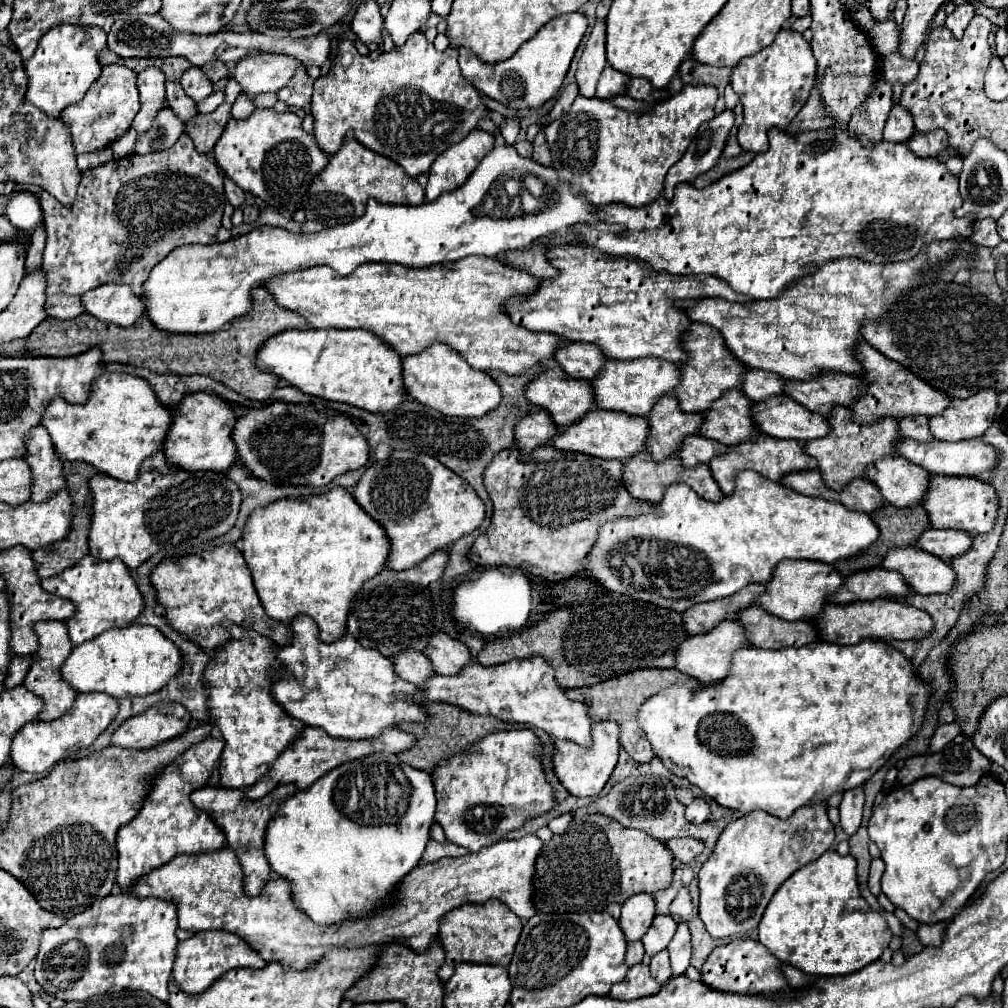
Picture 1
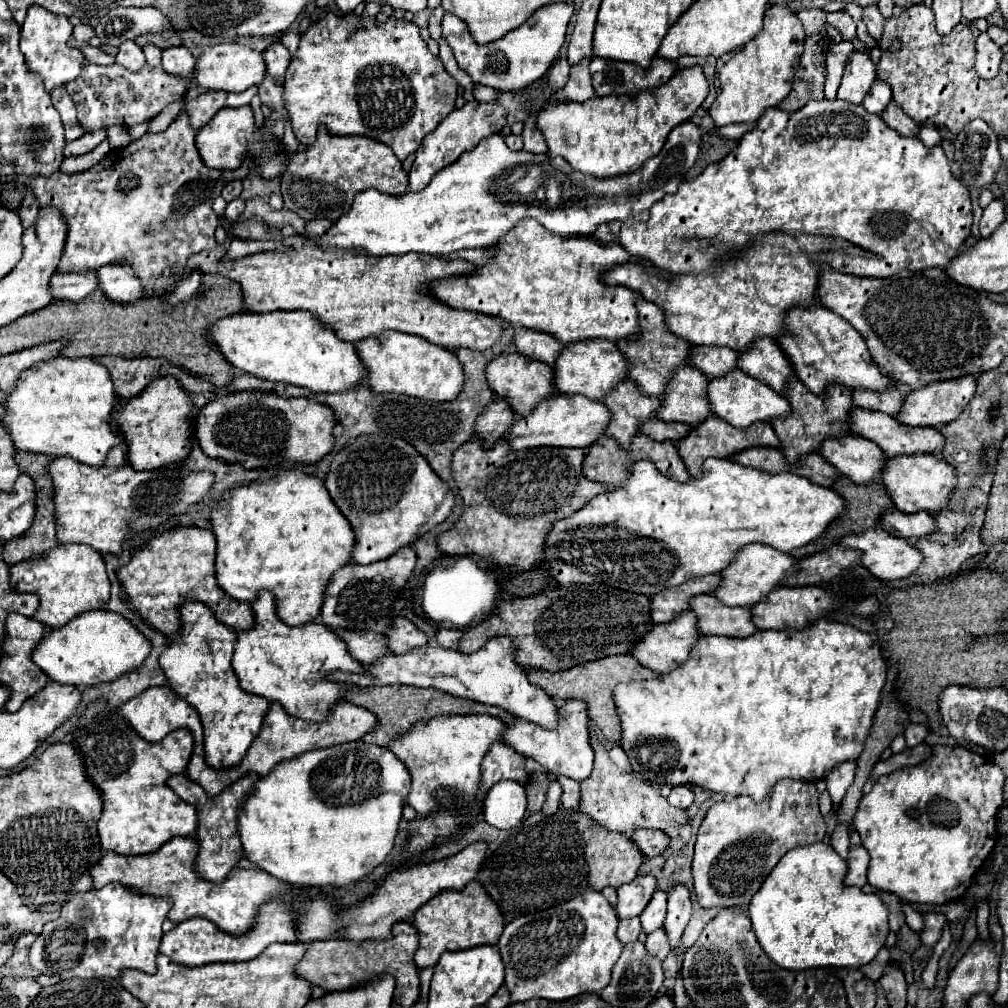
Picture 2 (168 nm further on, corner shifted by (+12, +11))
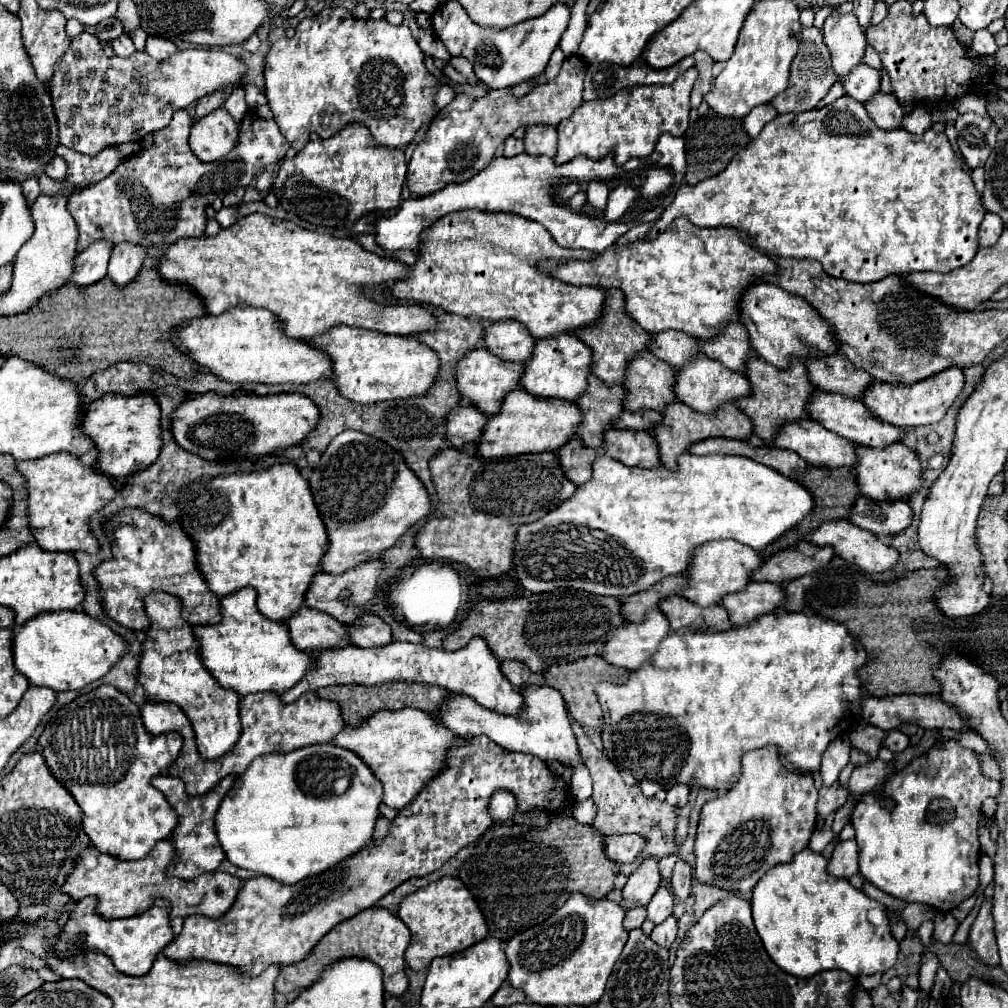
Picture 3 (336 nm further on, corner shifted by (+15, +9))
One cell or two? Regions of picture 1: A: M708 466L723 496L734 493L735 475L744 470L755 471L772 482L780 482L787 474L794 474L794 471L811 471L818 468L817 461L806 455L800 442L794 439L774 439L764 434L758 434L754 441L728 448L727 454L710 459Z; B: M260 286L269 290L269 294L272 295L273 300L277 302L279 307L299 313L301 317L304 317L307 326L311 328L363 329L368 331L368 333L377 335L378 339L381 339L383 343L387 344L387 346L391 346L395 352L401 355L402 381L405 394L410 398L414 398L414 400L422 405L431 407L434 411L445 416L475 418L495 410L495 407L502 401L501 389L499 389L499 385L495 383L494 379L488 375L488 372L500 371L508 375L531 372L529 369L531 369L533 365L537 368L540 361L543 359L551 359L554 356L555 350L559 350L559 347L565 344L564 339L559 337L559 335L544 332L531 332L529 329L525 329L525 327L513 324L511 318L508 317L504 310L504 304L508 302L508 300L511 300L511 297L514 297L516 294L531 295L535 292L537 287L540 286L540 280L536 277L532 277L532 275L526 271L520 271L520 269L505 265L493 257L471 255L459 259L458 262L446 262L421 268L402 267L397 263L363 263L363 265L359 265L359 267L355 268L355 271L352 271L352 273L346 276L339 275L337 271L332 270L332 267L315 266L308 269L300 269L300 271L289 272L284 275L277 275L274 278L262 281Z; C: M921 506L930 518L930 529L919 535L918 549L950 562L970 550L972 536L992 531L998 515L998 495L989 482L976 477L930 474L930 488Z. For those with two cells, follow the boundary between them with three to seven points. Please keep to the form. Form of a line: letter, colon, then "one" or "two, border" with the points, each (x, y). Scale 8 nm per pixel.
A: one
B: two, border (401, 357), (423, 350), (433, 342), (438, 341), (450, 346), (475, 369), (487, 372)
C: two, border (930, 528), (958, 528), (965, 530), (971, 536)

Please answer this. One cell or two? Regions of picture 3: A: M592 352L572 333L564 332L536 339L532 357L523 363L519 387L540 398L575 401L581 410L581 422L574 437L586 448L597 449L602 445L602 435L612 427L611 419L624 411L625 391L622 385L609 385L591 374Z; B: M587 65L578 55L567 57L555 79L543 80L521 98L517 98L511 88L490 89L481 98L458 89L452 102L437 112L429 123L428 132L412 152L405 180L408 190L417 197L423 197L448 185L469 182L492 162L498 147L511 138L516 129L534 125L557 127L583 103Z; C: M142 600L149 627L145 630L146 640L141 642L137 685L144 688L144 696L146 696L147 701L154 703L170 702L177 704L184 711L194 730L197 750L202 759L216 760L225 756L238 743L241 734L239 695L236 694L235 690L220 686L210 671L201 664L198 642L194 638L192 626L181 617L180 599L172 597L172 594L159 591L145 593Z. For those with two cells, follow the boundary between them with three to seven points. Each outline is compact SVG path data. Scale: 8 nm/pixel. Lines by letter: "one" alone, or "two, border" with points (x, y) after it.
A: two, border (590, 374), (586, 378), (584, 391), (575, 401)
B: one
C: one

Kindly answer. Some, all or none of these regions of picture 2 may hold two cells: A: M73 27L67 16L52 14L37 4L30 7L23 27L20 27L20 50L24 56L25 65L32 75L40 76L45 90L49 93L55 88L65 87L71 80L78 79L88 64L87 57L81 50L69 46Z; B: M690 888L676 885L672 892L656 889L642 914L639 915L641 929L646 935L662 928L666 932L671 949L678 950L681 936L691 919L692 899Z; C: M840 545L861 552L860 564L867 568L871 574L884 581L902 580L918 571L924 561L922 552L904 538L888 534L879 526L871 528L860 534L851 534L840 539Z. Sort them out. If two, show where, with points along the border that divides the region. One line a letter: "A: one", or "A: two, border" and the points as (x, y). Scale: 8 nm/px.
A: one
B: two, border (668, 893), (666, 910), (662, 926)
C: one

